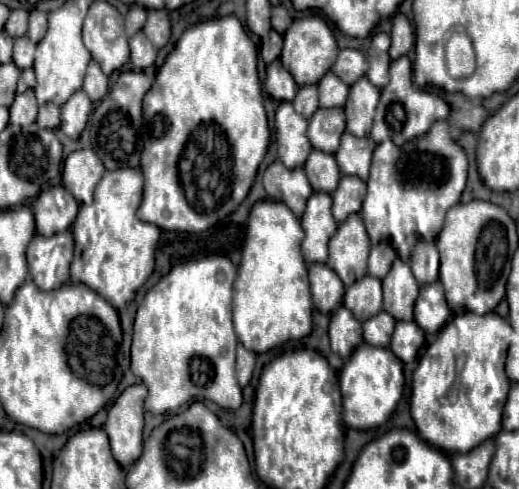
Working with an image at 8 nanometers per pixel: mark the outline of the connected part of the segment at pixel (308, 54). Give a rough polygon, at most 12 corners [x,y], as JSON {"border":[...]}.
{"border":[[320,17],[284,33],[282,65],[302,85],[318,83],[338,55]]}

